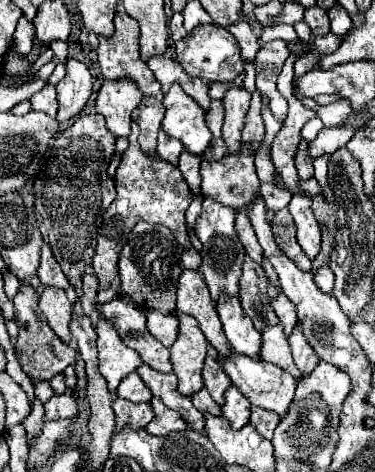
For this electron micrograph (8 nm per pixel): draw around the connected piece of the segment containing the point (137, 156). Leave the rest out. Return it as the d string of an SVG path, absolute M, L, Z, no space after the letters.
M132 121L132 133L128 137L130 145L124 151L122 163L114 175L118 197L116 197L116 201L112 201L112 205L104 213L104 227L98 233L96 255L92 259L94 261L92 267L100 281L100 285L98 285L98 303L100 305L120 297L120 293L122 293L120 277L118 277L118 255L120 255L120 249L126 245L126 235L138 221L166 225L176 235L180 245L188 247L188 231L186 231L186 219L184 219L184 213L192 201L188 183L182 177L178 167L168 165L168 161L162 161L162 157L158 157L158 155L142 153L140 145L138 145L138 133L140 133L138 123Z

